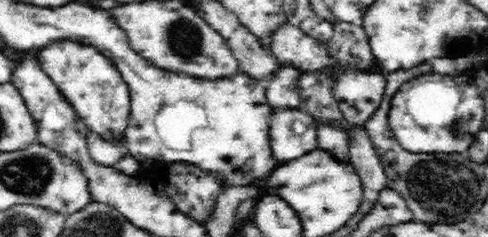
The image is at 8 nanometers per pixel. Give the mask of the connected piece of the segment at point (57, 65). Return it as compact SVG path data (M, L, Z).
M71 41L51 43L39 53L39 59L45 63L43 70L49 71L47 74L61 87L61 92L69 98L91 131L101 132L105 138L123 135L130 116L130 93L125 80L110 59L103 57L93 47Z

